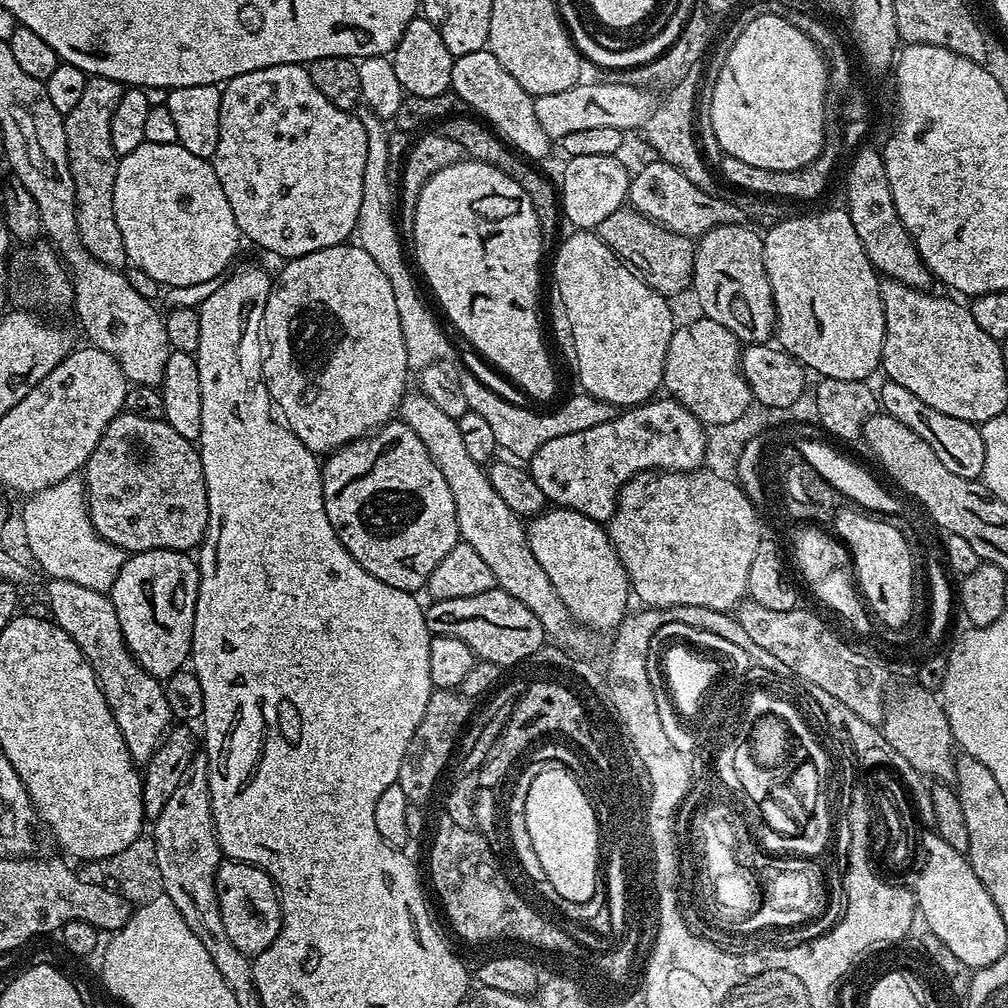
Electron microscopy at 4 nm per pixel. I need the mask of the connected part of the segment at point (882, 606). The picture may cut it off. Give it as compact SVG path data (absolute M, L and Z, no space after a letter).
M844 506L832 517L830 524L836 527L835 535L851 553L855 582L868 612L881 625L904 624L904 620L908 620L908 604L912 604L912 576L908 576L912 544L887 522L879 515Z

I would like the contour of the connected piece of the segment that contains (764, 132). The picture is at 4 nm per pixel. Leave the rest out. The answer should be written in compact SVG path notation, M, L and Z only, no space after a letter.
M774 14L754 18L742 34L731 47L730 52L726 55L725 65L722 66L721 73L718 74L718 80L711 85L712 105L708 108L708 116L712 119L712 132L716 135L716 140L720 143L720 152L725 156L733 156L739 161L746 162L746 166L762 166L762 170L794 170L797 172L800 168L805 168L808 163L814 162L819 156L819 152L824 146L824 103L827 100L829 88L829 65L824 65L824 56L821 45L815 44L809 36L798 26L794 26L790 21Z

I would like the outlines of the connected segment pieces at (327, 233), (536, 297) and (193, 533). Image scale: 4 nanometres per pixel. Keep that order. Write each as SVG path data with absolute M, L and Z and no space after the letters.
M279 64L278 66L266 66L262 70L250 70L250 74L238 74L238 78L227 81L223 85L220 93L220 117L218 118L218 146L216 152L211 158L214 170L218 174L218 182L222 182L222 191L226 194L226 202L230 202L230 210L234 210L234 222L238 222L241 237L245 241L248 240L252 244L257 244L260 248L265 248L268 252L273 252L276 256L284 256L285 261L293 260L299 256L306 254L314 254L314 250L326 250L330 246L338 246L345 243L355 233L356 223L358 222L358 210L362 206L362 174L366 170L366 130L362 126L359 115L353 114L347 108L339 108L334 106L334 102L329 102L322 95L322 90L318 90L318 86L314 86L314 82L310 82L310 74L307 67L302 64Z
M467 158L459 160L458 162L454 162L454 166L446 166L442 170L438 170L432 177L429 178L429 180L426 182L426 186L422 186L422 194L418 194L418 206L414 210L414 230L412 231L410 237L410 244L411 243L414 247L416 247L416 260L414 256L415 267L418 269L422 280L422 275L424 275L425 281L423 280L423 283L425 285L428 283L429 286L432 287L432 292L434 295L436 295L437 302L440 303L441 309L439 308L439 311L441 313L444 311L445 314L448 315L449 322L452 323L453 326L456 327L457 330L460 331L461 334L464 335L465 338L468 339L469 342L472 343L473 346L476 347L477 350L480 351L481 354L484 355L485 358L488 359L498 371L505 372L505 374L508 375L509 378L512 379L513 382L516 383L526 395L533 396L533 398L536 400L550 399L551 396L556 392L556 368L554 365L552 365L551 358L548 357L548 348L546 345L544 345L544 332L542 329L540 329L540 255L542 255L544 252L544 244L546 244L546 240L545 237L541 236L540 234L540 227L538 226L538 214L534 214L532 197L526 194L526 190L522 190L522 186L518 186L518 182L514 182L514 178L510 178L502 170L498 170L486 162L478 162L477 160L470 160Z
M121 410L106 426L102 438L98 438L98 446L94 446L94 454L90 454L88 463L82 469L82 479L84 482L84 496L88 499L88 513L90 522L94 530L106 542L124 549L125 553L145 552L151 548L165 548L175 552L188 552L199 549L204 543L204 536L208 532L208 495L206 494L206 478L204 477L204 467L200 457L199 447L193 441L182 438L182 434L174 431L174 426L170 426L164 419L144 418L137 413Z

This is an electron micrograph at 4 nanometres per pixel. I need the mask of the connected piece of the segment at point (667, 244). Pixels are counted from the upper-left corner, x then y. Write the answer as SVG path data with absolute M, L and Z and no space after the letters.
M630 206L610 214L599 223L596 233L617 257L661 296L669 298L691 287L695 245L689 237L662 227Z

